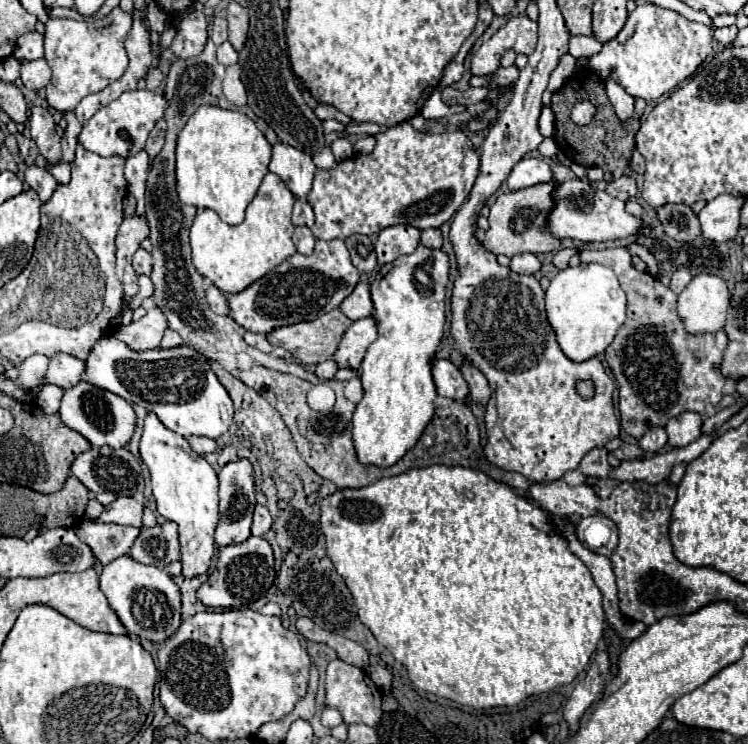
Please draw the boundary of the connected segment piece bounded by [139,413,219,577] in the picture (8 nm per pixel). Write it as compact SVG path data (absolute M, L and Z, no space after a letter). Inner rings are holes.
M153 413L145 417L143 437L139 445L143 463L151 471L151 487L157 501L157 513L179 525L181 541L181 565L183 577L197 577L207 573L211 567L215 545L215 527L219 525L219 497L217 497L217 475L215 469L197 455L183 435L169 431Z

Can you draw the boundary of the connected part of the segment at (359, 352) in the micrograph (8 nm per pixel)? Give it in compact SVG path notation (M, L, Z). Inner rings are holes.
M365 317L359 321L353 321L351 327L345 331L337 351L335 351L335 361L339 367L349 367L349 369L359 369L367 347L375 341L377 329L375 329L375 319Z

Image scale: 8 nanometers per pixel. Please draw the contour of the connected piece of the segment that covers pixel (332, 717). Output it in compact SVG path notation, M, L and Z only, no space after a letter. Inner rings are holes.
M325 707L323 709L323 717L321 717L321 723L325 725L325 727L335 727L335 725L339 725L339 723L343 723L343 717L339 715L339 711L335 711L335 707Z

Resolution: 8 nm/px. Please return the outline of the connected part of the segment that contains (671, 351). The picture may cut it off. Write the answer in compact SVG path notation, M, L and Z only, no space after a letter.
M611 247L601 251L581 251L581 263L601 263L615 271L623 291L627 293L627 321L605 351L607 363L619 387L621 427L627 435L641 439L651 427L665 427L669 419L683 411L701 413L705 405L717 405L723 397L725 375L721 373L723 351L727 349L727 333L687 335L677 317L677 295L649 273L641 273L631 265L627 247Z

